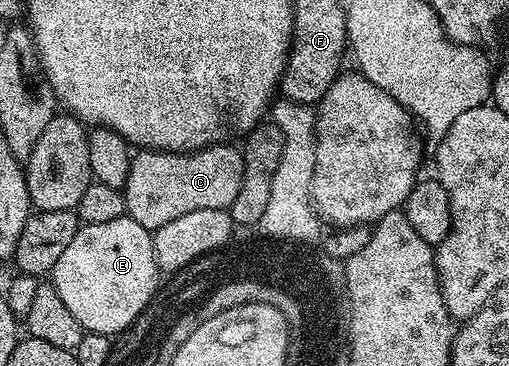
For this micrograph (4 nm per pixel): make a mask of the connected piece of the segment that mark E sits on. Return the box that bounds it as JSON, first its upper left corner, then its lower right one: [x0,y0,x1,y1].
[51,216,157,336]

